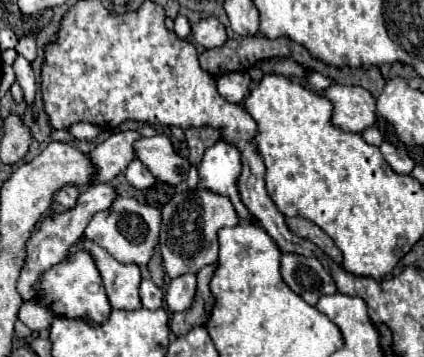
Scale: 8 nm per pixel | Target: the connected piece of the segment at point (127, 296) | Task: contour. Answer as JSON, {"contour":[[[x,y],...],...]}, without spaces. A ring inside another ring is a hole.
{"contour":[[[84,239],[76,247],[72,247],[72,253],[76,249],[84,249],[84,247],[88,247],[92,251],[92,257],[96,259],[96,265],[104,279],[106,295],[108,295],[112,309],[126,309],[126,311],[140,309],[142,307],[140,297],[138,297],[140,267],[118,263],[108,251],[104,251],[96,243],[90,243],[88,239]]]}

